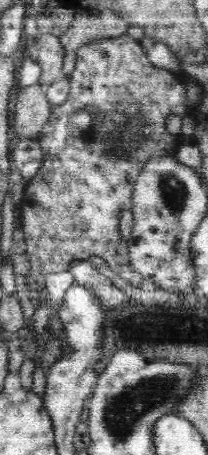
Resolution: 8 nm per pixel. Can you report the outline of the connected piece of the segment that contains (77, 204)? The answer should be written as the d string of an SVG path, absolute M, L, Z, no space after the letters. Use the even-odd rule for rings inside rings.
M126 34L117 38L108 38L87 43L78 49L77 56L75 57L75 68L69 79L69 84L71 86L69 99L59 107L52 108L51 117L37 137L43 152L43 163L39 173L36 174L36 177L26 185L23 198L18 205L18 208L20 209L19 217L21 218L21 229L23 230L27 247L27 258L30 262L30 269L25 276L25 283L28 285L28 289L33 289L35 284L40 286L39 284L43 277L50 275L51 273L66 271L70 262L76 260L88 260L93 255L101 257L103 261L105 261L104 263L106 263L116 275L124 278L125 281L130 283L130 285L133 285L134 287L146 285L143 277L138 272L134 271L130 265L127 252L127 241L124 240L121 245L121 213L125 209L128 209L128 207L131 207L131 197L135 188L136 180L138 179L138 175L140 175L144 170L144 167L148 164L148 161L157 158L172 158L177 153L176 145L179 137L168 133L165 126L167 120L171 118L171 115L184 116L187 114L188 103L186 100L186 89L182 76L183 74L181 73L172 73L168 70L156 67L150 62L150 60L148 60L140 41L134 40ZM89 106L94 106L94 108L96 108L96 112L98 112L98 124L92 131L85 134L87 138L73 138L71 130L71 115L84 112Z

